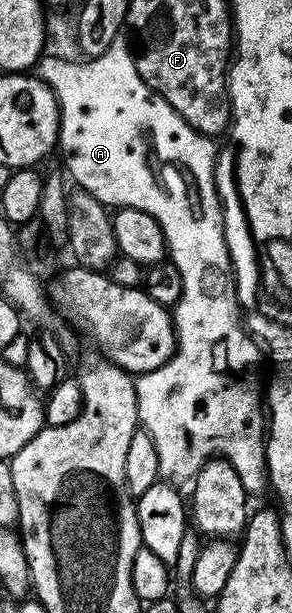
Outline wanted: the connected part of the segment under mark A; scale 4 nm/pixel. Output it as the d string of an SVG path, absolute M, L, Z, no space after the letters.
M117 39L114 44L100 57L91 59L79 59L80 61L67 61L64 57L41 56L34 66L35 76L51 85L56 93L56 101L60 104L60 139L58 142L58 153L64 156L62 162L67 176L76 180L75 184L85 189L107 207L134 207L150 214L162 227L162 235L168 244L167 256L176 265L177 273L181 277L181 293L174 308L171 310L172 324L176 326L176 352L162 367L158 367L149 373L141 373L135 378L136 382L136 415L139 424L154 439L154 447L160 457L161 470L176 469L179 465L192 465L196 467L201 464L202 459L211 458L213 455L224 458L238 471L238 479L242 479L242 487L250 495L256 495L266 489L266 462L264 459L264 447L266 444L266 413L262 408L262 381L256 374L256 351L260 349L255 337L248 332L242 324L242 310L236 304L236 278L232 276L232 260L228 254L228 248L224 242L224 210L220 208L220 196L216 193L216 154L218 145L213 138L207 137L205 133L199 133L162 95L155 93L152 88L138 75L136 58L129 42Z

